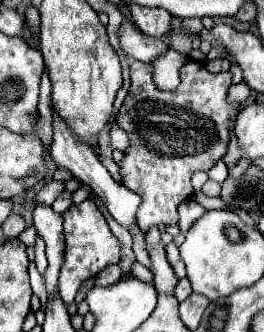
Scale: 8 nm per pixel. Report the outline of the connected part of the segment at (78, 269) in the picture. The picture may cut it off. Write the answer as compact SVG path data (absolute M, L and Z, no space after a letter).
M86 199L84 203L74 205L64 213L64 237L66 237L66 251L64 251L64 265L60 269L58 289L66 305L70 305L84 281L96 277L106 265L118 263L120 243L112 235L108 223L100 223L100 211L92 199Z

